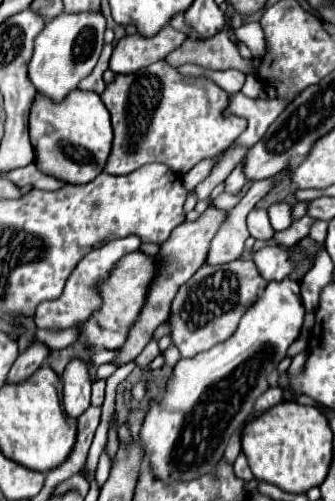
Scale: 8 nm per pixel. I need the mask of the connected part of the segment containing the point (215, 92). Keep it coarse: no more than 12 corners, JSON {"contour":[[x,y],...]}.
{"contour":[[158,60],[101,93],[105,171],[155,161],[185,175],[245,119],[227,93]]}

